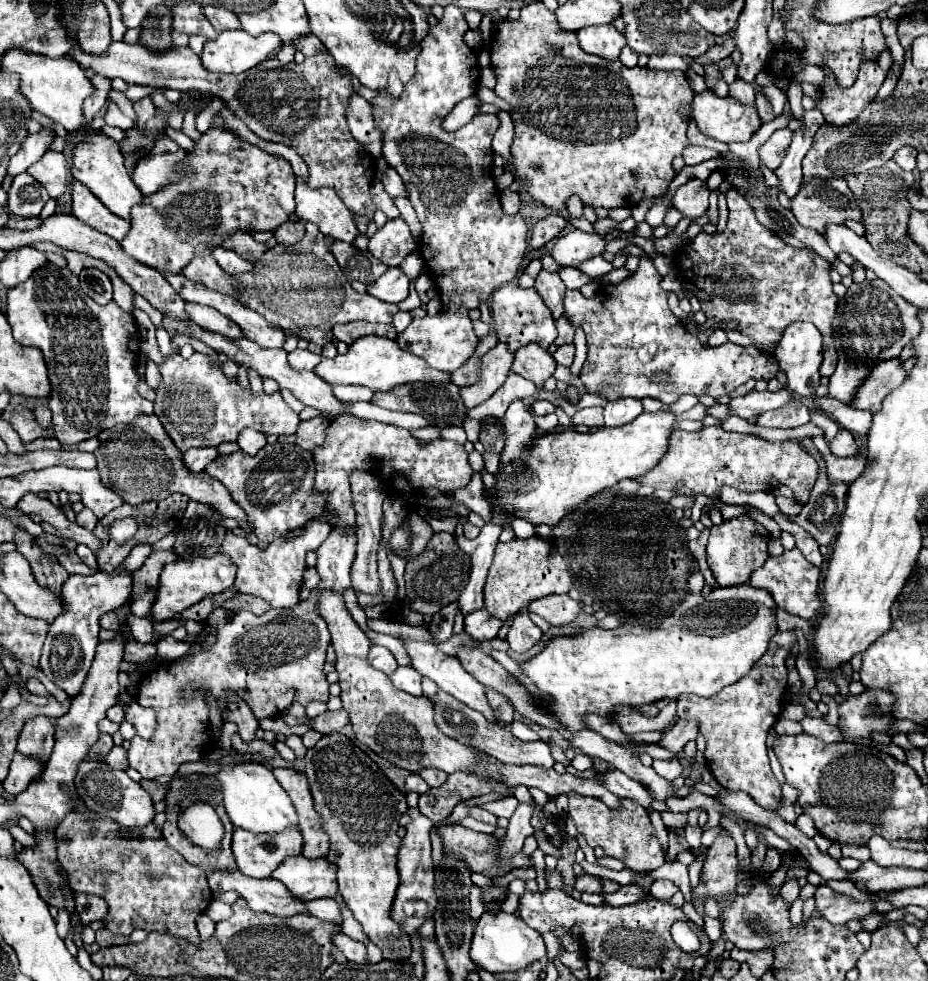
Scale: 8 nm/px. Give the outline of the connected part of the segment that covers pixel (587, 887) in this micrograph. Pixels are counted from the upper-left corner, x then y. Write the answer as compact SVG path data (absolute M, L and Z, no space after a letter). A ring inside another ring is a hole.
M581 875L575 879L575 889L577 891L589 891L589 893L601 893L601 883L597 877L591 875Z

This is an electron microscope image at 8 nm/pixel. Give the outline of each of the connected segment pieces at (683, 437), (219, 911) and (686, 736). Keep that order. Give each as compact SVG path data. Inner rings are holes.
M705 427L697 433L675 431L669 441L665 457L647 475L639 477L639 485L653 489L677 489L679 483L693 495L705 495L713 501L721 501L723 487L735 487L739 491L757 493L773 491L777 485L787 485L795 493L795 501L805 505L819 475L819 463L813 455L803 451L795 441L765 441L757 435L731 433L721 427Z
M213 901L205 913L217 923L217 921L225 921L225 919L229 919L233 911L231 911L229 905L225 905L225 903L221 903L221 901Z
M679 719L679 721L675 721L675 725L671 725L663 733L663 739L657 745L665 747L665 749L669 749L673 753L679 753L679 751L683 751L683 747L689 741L693 741L697 737L697 733L699 733L699 727L697 727L695 721L683 721L683 719Z

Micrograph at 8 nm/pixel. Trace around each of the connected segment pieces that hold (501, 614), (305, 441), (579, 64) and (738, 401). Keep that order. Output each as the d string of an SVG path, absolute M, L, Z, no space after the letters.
M543 537L529 539L511 539L507 543L497 543L493 565L487 573L485 583L485 609L505 621L523 609L527 609L535 599L555 593L569 593L575 587L575 579L569 569L563 565L563 557L557 551L555 543Z
M313 417L313 419L307 419L307 421L301 421L299 423L299 429L297 429L297 439L295 443L303 449L313 449L317 445L323 443L325 439L325 427L327 427L327 421L321 419L321 417Z
M542 1L532 2L520 10L519 19L503 19L499 21L499 29L491 39L491 67L497 75L497 87L495 93L505 99L511 105L511 119L515 123L515 139L511 145L513 155L513 175L523 185L527 195L539 203L543 203L547 209L555 213L567 213L567 199L571 195L577 195L583 205L591 205L591 209L613 209L613 207L635 207L637 203L659 197L667 191L669 183L673 181L673 167L671 161L683 153L683 149L689 145L687 141L687 123L677 113L681 101L689 101L693 91L687 83L687 77L683 71L651 71L647 67L625 67L621 61L607 61L603 57L595 57L585 53L579 47L577 35L571 31L559 29L554 14L549 11Z
M781 389L777 393L771 393L771 391L763 391L763 393L757 393L757 391L751 391L743 397L735 397L731 399L731 411L743 419L749 419L753 415L761 415L765 411L773 411L773 409L781 409L789 403L793 403L795 397L791 395L791 391Z

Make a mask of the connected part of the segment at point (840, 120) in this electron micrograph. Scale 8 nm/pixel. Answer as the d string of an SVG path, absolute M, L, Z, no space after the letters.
M865 61L865 63L861 63L855 85L841 89L835 83L831 71L827 71L827 69L823 69L823 71L829 79L821 87L821 93L825 95L825 99L821 101L819 109L825 115L825 121L831 125L837 125L837 127L853 123L859 117L859 113L863 111L863 107L867 107L875 99L879 87L883 85L883 81L887 77L887 71L883 71L875 61Z

